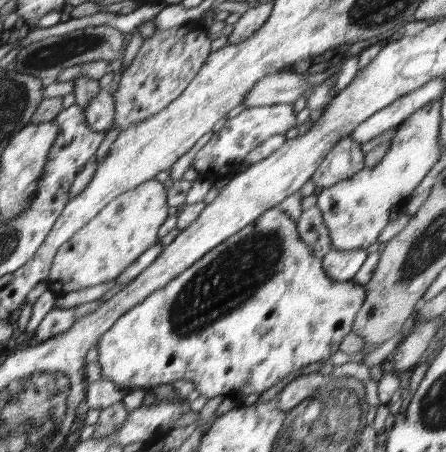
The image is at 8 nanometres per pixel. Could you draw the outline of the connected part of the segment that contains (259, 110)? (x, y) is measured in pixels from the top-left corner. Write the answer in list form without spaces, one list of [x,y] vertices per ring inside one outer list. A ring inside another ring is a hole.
[[[273,104],[265,107],[247,107],[235,118],[227,119],[225,126],[214,133],[210,140],[195,155],[191,167],[198,172],[217,170],[229,164],[241,164],[248,152],[257,148],[266,138],[284,134],[296,127],[297,113],[292,104]]]

